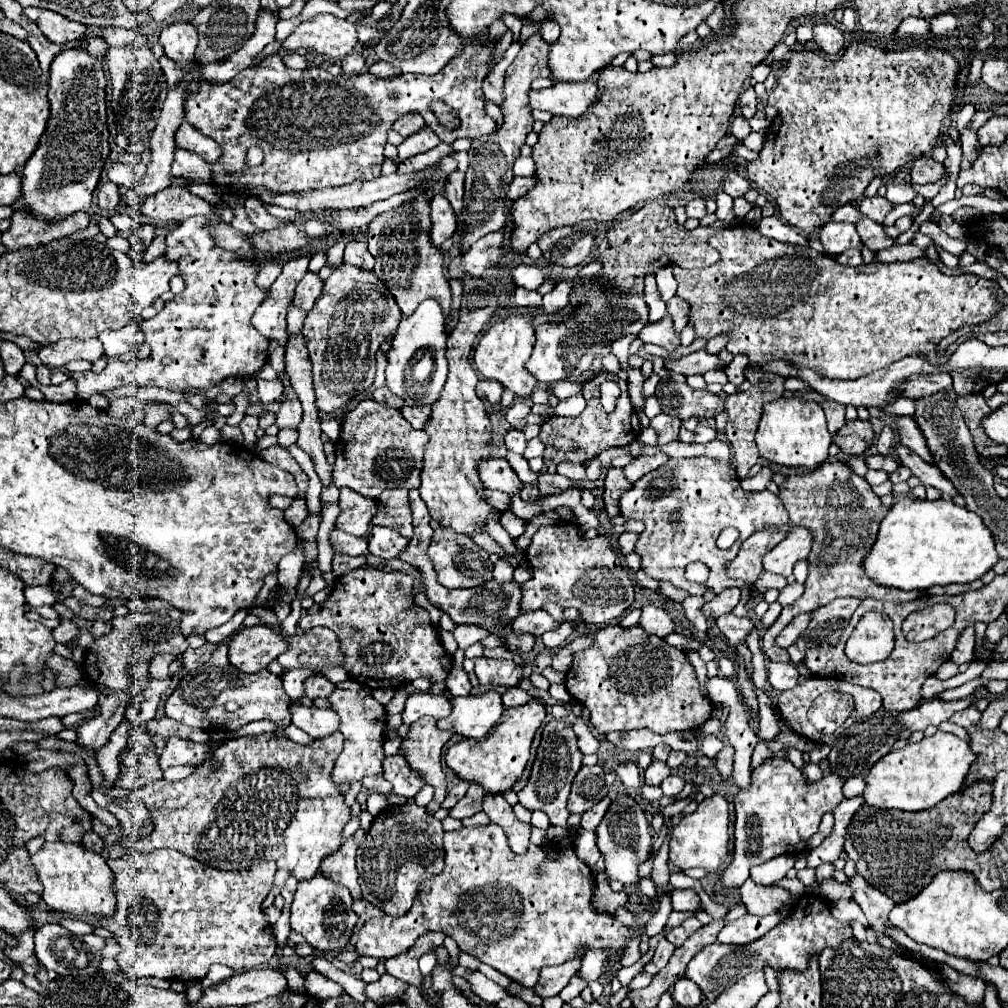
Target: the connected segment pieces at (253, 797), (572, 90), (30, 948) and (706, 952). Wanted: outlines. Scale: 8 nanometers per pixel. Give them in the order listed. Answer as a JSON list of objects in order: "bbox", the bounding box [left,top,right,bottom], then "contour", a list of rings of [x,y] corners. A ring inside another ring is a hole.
[{"bbox":[128,730,350,908],"contour":[[[338,730],[310,746],[300,746],[286,736],[276,738],[274,734],[242,736],[216,748],[214,758],[220,760],[216,768],[206,762],[186,780],[166,782],[162,778],[130,792],[128,798],[144,802],[154,822],[154,832],[146,846],[174,848],[218,870],[242,870],[264,860],[274,860],[278,866],[276,886],[262,902],[262,908],[272,906],[274,896],[282,890],[288,876],[298,880],[314,878],[322,860],[340,848],[342,830],[350,820],[350,808],[344,804],[344,796],[338,792],[338,786],[330,780],[330,772],[334,760],[342,752],[342,740],[344,738]]]},{"bbox":[530,80,598,118],"contour":[[[594,80],[586,82],[556,82],[544,90],[530,92],[530,106],[546,110],[556,116],[578,118],[594,102],[598,86]]]},{"bbox":[4,929,47,997],"contour":[[[34,929],[22,934],[19,945],[16,948],[9,948],[4,954],[11,960],[15,960],[21,965],[25,975],[22,982],[25,986],[35,990],[43,997],[47,996],[45,988],[36,979],[35,974],[39,970],[38,961],[34,953]]]},{"bbox":[686,898,852,1002],"contour":[[[804,898],[792,908],[790,918],[778,926],[774,926],[766,938],[760,938],[748,946],[726,946],[726,944],[710,944],[706,946],[694,960],[690,960],[686,976],[698,984],[702,994],[706,996],[708,1002],[714,1002],[722,990],[750,974],[752,970],[762,970],[764,964],[770,964],[776,972],[790,968],[790,970],[806,970],[808,958],[812,952],[820,954],[826,946],[838,946],[842,940],[852,936],[852,928],[848,922],[836,922],[830,914],[830,906],[818,898],[810,898],[810,908],[808,914],[804,916]]]}]

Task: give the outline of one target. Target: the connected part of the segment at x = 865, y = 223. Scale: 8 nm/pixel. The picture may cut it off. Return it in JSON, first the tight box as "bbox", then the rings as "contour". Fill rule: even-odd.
{"bbox":[856,216,895,254],"contour":[[[862,216],[862,220],[856,224],[856,228],[858,228],[858,234],[860,234],[864,246],[868,250],[872,250],[874,254],[880,252],[880,250],[884,250],[884,248],[890,248],[892,242],[895,241],[890,236],[886,236],[882,224],[870,222],[870,218],[866,218],[866,216]]]}

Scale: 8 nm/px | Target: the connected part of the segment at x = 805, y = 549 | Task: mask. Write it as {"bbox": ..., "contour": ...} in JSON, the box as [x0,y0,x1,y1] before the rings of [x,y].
{"bbox":[762,526,812,576],"contour":[[[796,526],[790,530],[790,534],[786,536],[784,542],[780,542],[778,546],[774,546],[762,560],[764,570],[774,572],[774,574],[782,574],[788,576],[792,574],[792,568],[798,560],[808,558],[810,554],[810,546],[812,546],[812,538],[810,538],[810,530]]]}

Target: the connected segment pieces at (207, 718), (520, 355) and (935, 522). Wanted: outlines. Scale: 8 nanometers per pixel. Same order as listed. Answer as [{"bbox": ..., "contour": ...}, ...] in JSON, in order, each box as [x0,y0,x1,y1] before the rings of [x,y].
[{"bbox":[166,644,290,732],"contour":[[[220,644],[212,654],[210,662],[200,666],[194,672],[188,672],[178,688],[170,694],[166,702],[166,716],[186,724],[200,728],[204,732],[218,730],[238,730],[254,720],[270,720],[280,728],[290,724],[290,702],[282,686],[282,678],[262,670],[256,674],[242,674],[228,662],[228,648]]]},{"bbox":[474,314,536,398],"contour":[[[522,314],[508,316],[506,320],[492,324],[490,330],[482,336],[480,344],[474,350],[474,364],[486,380],[496,380],[502,384],[504,390],[510,390],[518,398],[526,398],[532,394],[536,386],[536,378],[526,374],[524,370],[524,364],[532,354],[532,346],[534,346],[534,326],[530,318]]]},{"bbox":[862,498,1000,590],"contour":[[[902,498],[890,510],[888,516],[880,524],[878,540],[872,546],[870,554],[866,556],[862,568],[864,572],[878,584],[900,588],[900,590],[926,590],[930,586],[946,586],[954,582],[972,582],[982,578],[994,564],[1000,560],[994,538],[990,530],[984,526],[982,518],[962,506],[956,506],[948,500],[916,500],[916,498]]]}]

